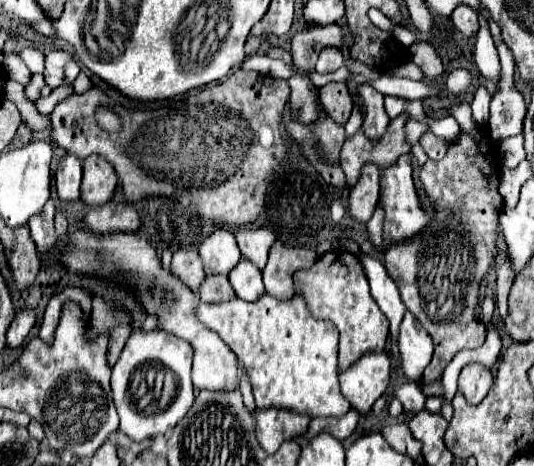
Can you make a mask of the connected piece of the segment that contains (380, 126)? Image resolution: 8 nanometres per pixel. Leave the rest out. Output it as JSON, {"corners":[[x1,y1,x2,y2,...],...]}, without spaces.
{"corners":[[359,85,357,95,365,105,365,119,361,129,367,133,367,139,379,141,385,135,389,123,389,117,383,109,383,95,377,93,371,85]]}

